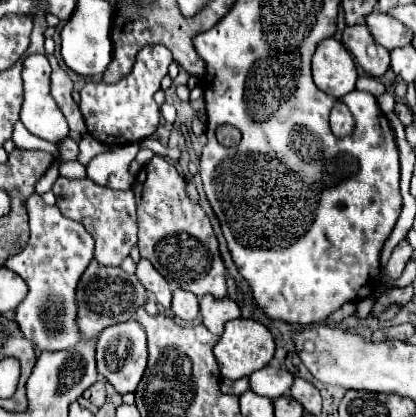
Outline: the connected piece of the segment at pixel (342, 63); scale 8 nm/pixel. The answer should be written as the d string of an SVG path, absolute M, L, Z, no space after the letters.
M323 40L313 54L313 80L319 90L341 98L355 90L357 66L347 48L335 40Z

